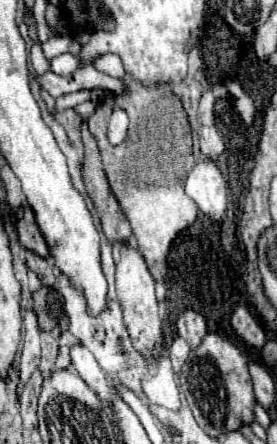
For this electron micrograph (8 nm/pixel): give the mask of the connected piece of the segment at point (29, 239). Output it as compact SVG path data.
M24 205L24 217L20 221L16 221L16 231L18 231L18 239L20 239L22 247L38 253L40 257L50 259L50 249L46 245L46 239L42 237L42 231L38 229L34 213L28 205Z

